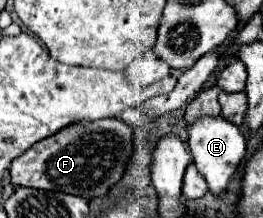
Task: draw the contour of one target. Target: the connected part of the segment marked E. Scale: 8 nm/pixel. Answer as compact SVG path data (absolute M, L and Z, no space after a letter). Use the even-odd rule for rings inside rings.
M217 116L217 118L203 118L203 120L195 122L189 128L187 144L191 148L197 170L203 174L203 178L209 184L209 192L219 198L225 192L225 186L231 182L233 174L237 172L237 166L245 158L245 136L241 134L241 130L235 124Z

